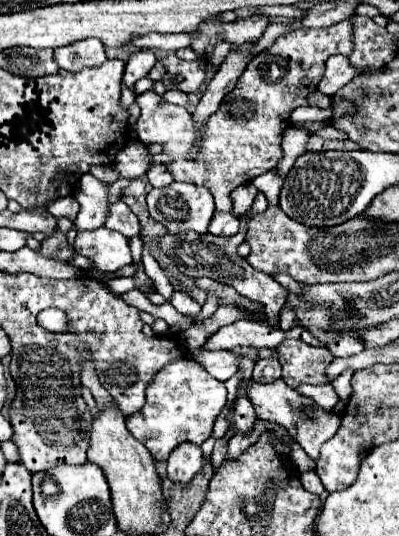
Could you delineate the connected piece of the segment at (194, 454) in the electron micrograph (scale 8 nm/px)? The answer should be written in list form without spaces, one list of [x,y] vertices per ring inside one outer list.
[[[192,442],[178,444],[168,458],[168,476],[174,482],[190,482],[204,466],[202,448]]]

